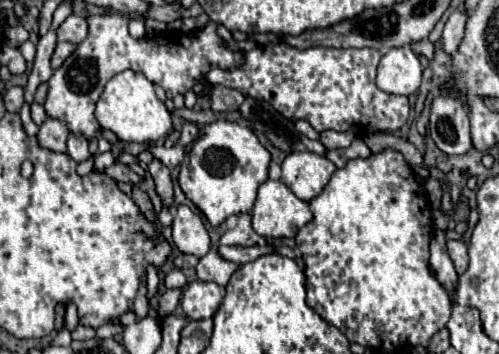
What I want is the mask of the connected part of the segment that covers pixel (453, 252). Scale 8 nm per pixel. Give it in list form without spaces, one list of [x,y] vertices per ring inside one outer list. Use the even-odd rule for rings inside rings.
[[[448,240],[448,254],[454,262],[454,268],[456,268],[456,274],[464,274],[466,268],[468,268],[468,248],[464,242],[458,242],[458,240]]]

